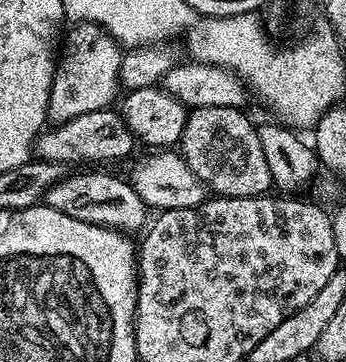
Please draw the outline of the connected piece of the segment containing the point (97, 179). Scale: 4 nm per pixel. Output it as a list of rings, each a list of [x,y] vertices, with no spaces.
[[[81,169],[78,175],[66,174],[50,187],[44,202],[59,213],[67,213],[67,217],[75,217],[84,223],[111,227],[122,233],[140,232],[146,226],[145,202],[135,193],[132,182],[128,178],[120,179],[117,175],[108,175],[105,169]]]

